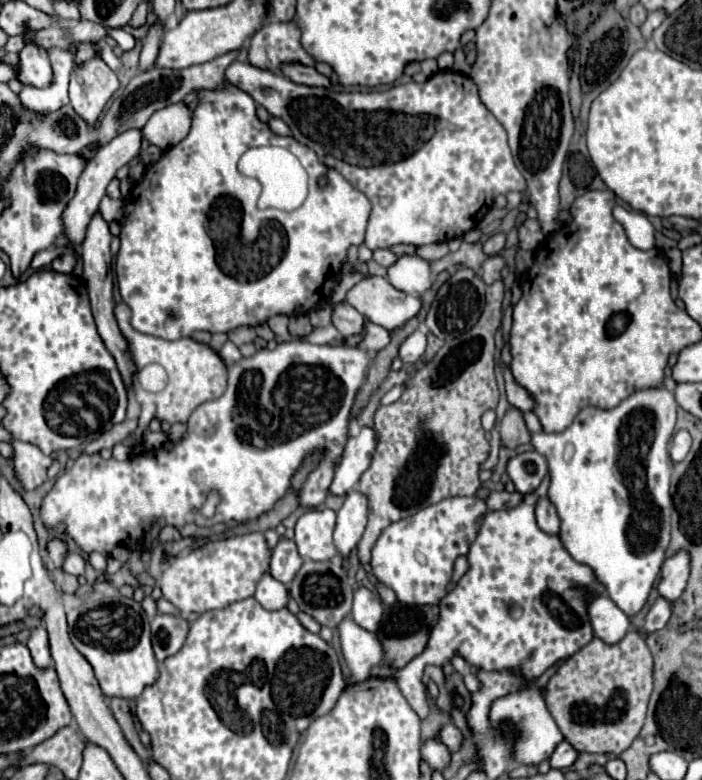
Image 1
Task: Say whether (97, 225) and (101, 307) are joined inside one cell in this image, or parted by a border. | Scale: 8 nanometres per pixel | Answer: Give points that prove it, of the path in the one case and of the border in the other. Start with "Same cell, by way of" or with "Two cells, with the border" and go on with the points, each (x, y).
Same cell, by way of (96, 256)

